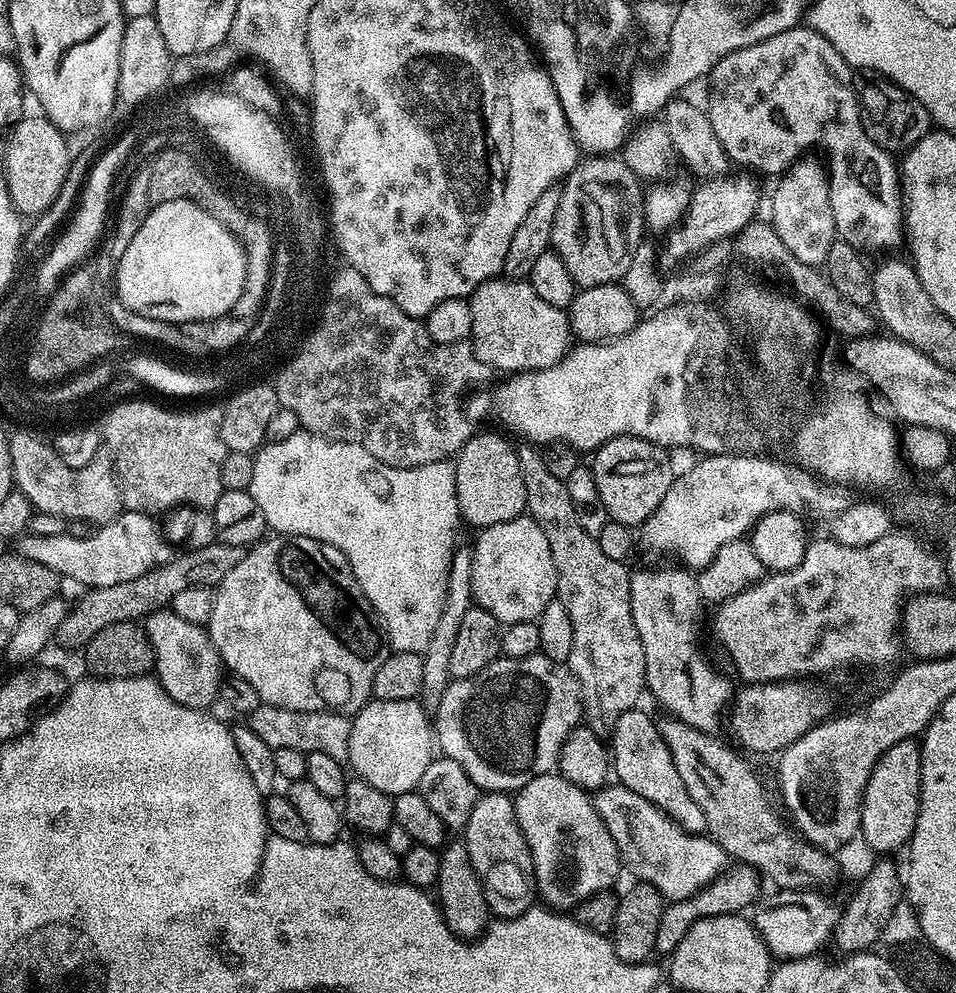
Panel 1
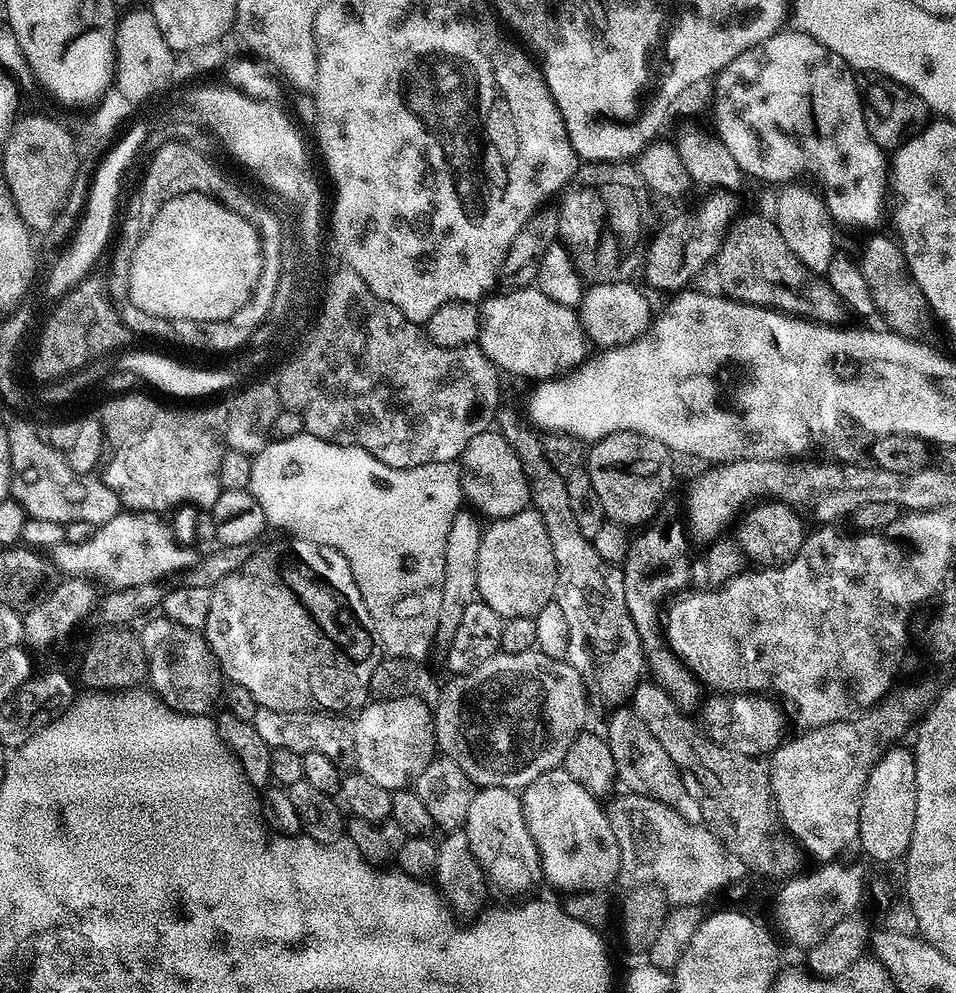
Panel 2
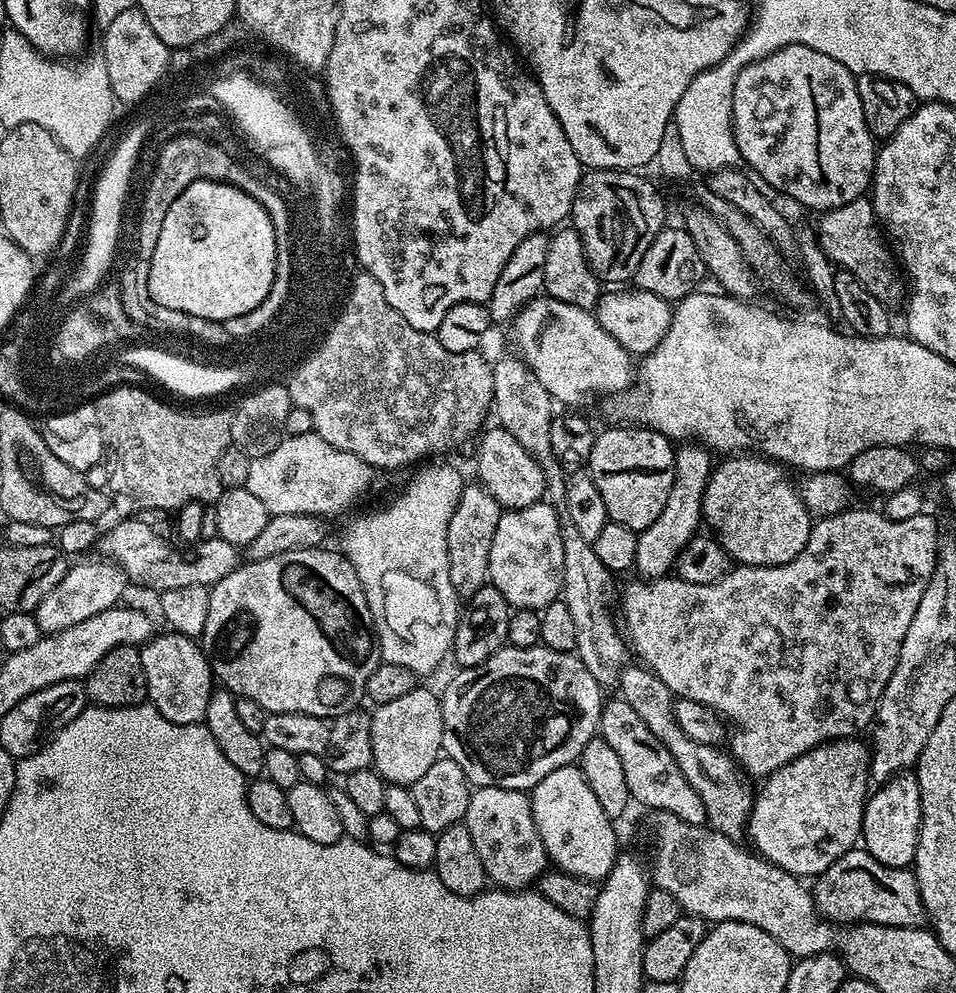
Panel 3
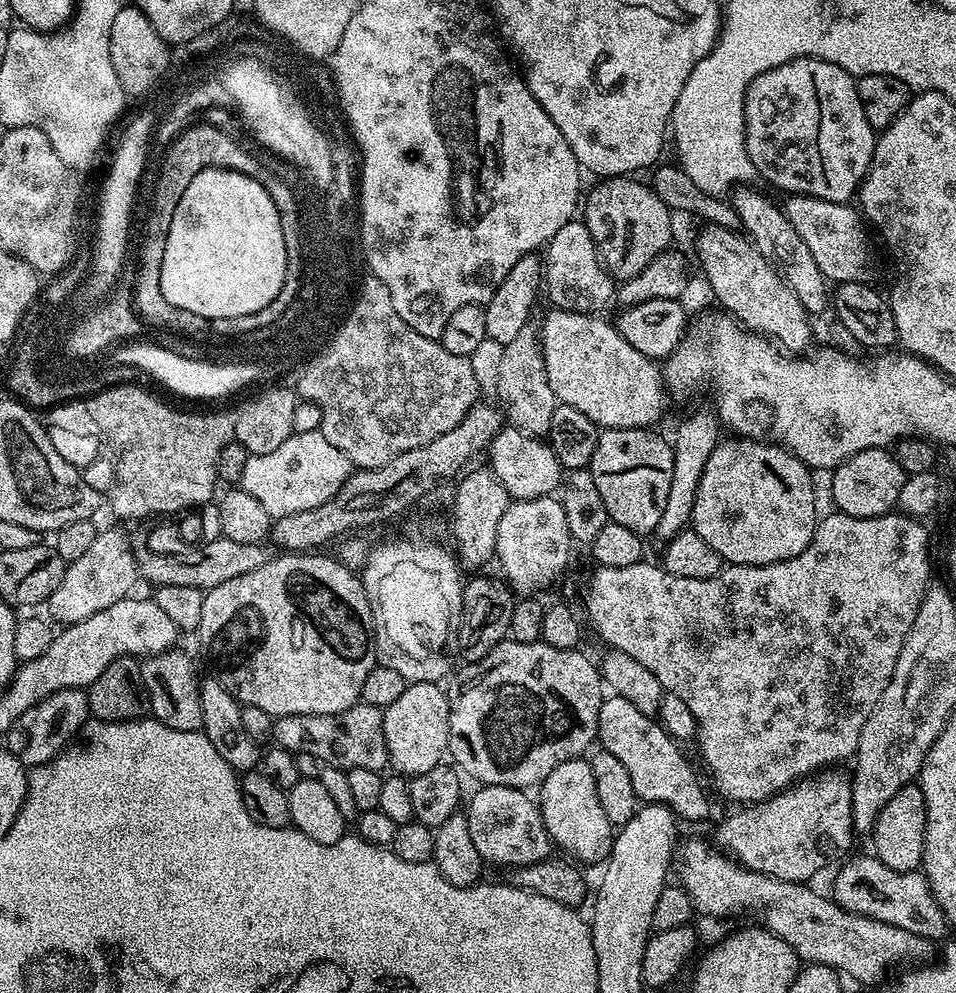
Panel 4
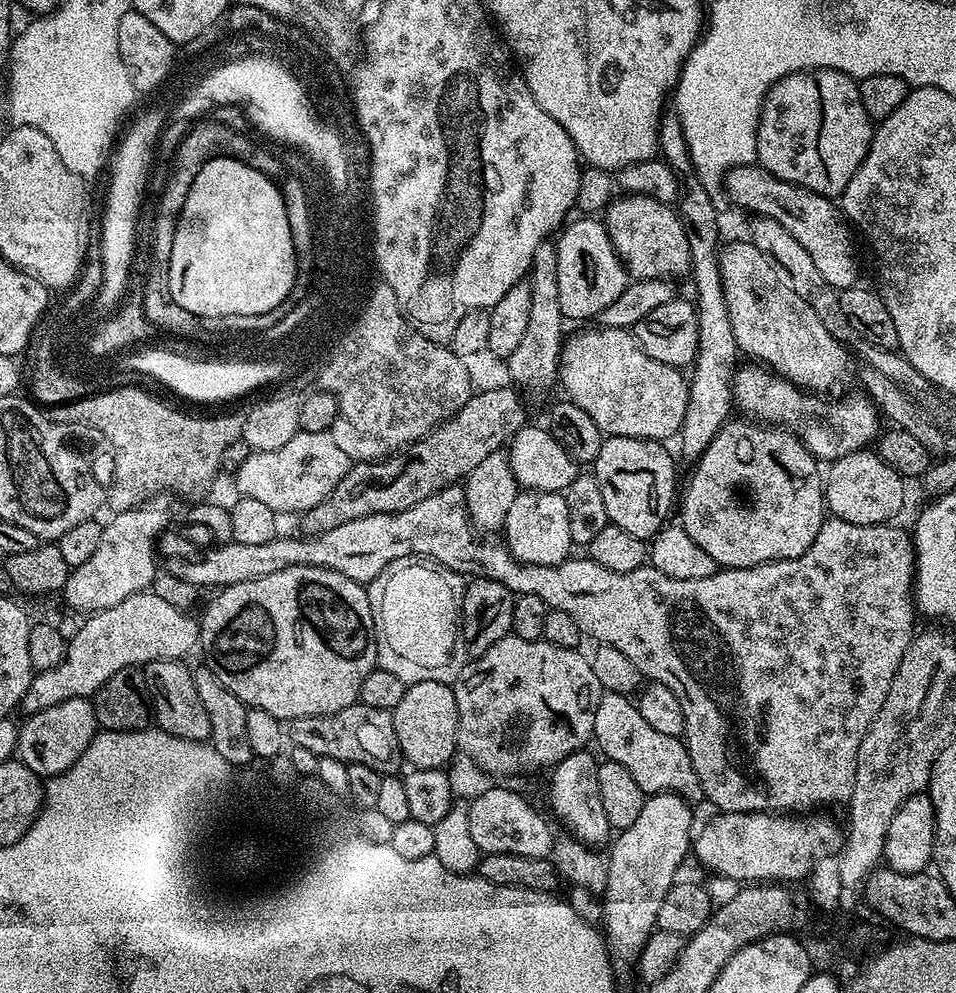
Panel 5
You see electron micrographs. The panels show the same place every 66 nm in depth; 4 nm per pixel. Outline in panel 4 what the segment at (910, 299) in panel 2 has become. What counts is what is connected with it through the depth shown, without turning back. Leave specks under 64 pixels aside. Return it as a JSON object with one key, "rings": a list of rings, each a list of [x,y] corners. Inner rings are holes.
{"rings":[[[789,195],[782,204],[783,212],[790,220],[798,236],[806,242],[807,249],[814,256],[818,270],[833,285],[853,280],[859,284],[869,283],[872,276],[872,248],[864,233],[866,221],[851,203],[835,204],[813,196]]]}

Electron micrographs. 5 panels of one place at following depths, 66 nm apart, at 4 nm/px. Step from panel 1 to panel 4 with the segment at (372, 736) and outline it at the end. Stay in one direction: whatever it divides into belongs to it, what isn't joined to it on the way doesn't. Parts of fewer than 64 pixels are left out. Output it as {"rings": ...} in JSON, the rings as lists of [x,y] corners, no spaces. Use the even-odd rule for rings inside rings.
{"rings":[[[409,683],[407,690],[388,708],[383,709],[382,730],[386,738],[389,765],[397,773],[411,778],[426,774],[448,756],[450,706],[448,693],[439,683]],[[396,767],[396,768],[395,768]]]}

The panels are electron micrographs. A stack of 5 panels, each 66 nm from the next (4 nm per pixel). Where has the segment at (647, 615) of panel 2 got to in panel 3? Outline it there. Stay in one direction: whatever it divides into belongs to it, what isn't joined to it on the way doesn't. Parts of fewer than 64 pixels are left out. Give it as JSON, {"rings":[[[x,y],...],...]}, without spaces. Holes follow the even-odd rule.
{"rings":[[[684,442],[676,448],[674,458],[674,483],[670,486],[670,495],[666,498],[666,506],[662,506],[662,514],[654,518],[654,523],[646,526],[646,530],[638,533],[638,554],[636,555],[635,571],[641,572],[644,578],[663,578],[675,569],[676,555],[686,546],[686,542],[697,535],[702,528],[704,495],[708,480],[712,476],[714,456],[709,449],[699,442]]]}

